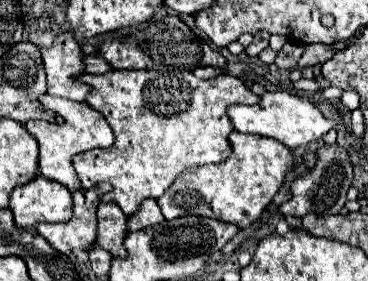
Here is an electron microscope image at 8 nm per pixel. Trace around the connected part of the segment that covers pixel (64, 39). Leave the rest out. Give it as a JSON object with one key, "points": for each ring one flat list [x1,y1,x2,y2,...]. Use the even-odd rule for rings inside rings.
{"points":[[63,32,55,38,51,48,39,48,43,54,47,92,53,96,85,102,91,86,79,82,77,78,85,72,85,52,73,38,73,34]]}

